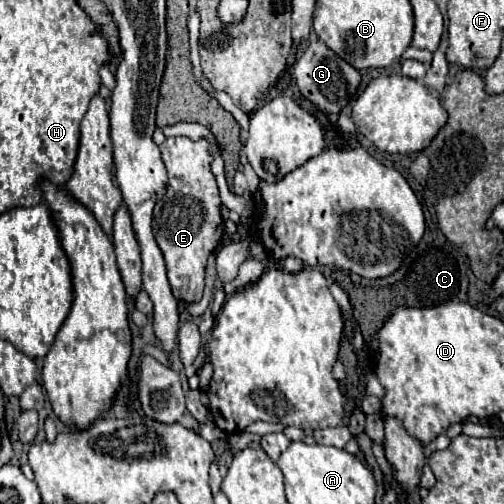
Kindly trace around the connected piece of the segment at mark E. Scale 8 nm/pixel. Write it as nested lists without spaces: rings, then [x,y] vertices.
[[[171,136],[159,146],[163,164],[169,174],[167,192],[153,210],[153,234],[165,256],[167,276],[177,300],[187,304],[199,302],[205,286],[207,258],[215,252],[221,242],[225,224],[221,218],[221,198],[211,172],[213,156],[209,152],[209,140],[199,138],[197,142],[187,136]]]

